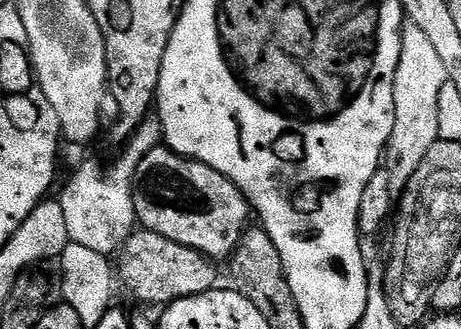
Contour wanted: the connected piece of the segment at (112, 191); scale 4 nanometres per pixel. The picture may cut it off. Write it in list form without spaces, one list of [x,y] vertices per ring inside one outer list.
[[[149,116],[140,123],[132,137],[127,139],[120,159],[109,170],[103,170],[92,162],[84,162],[77,168],[76,175],[65,184],[64,191],[58,194],[66,219],[69,242],[82,244],[82,248],[91,248],[93,252],[105,256],[112,256],[112,253],[115,255],[121,249],[137,225],[132,185],[138,164],[142,164],[142,156],[146,156],[146,152],[161,145],[161,142],[160,119]]]

